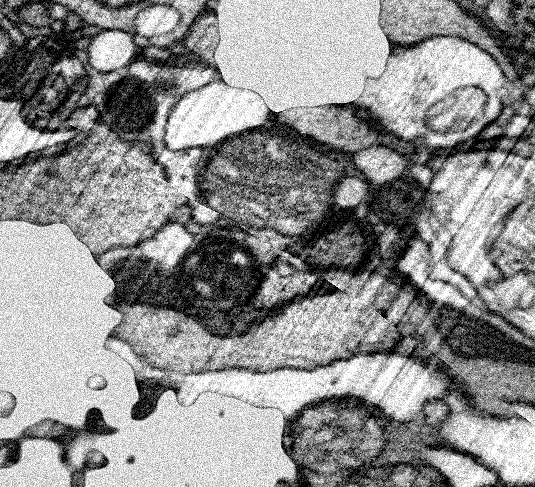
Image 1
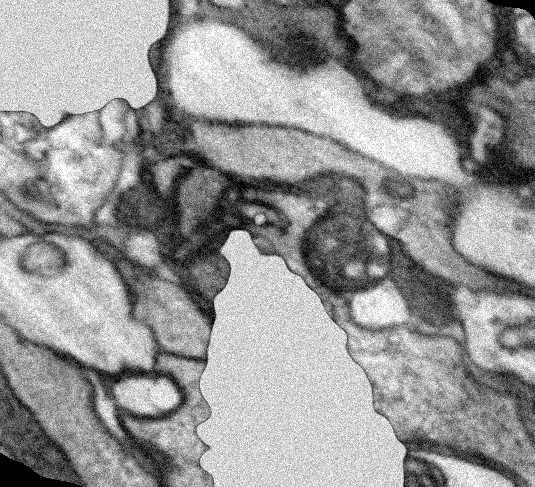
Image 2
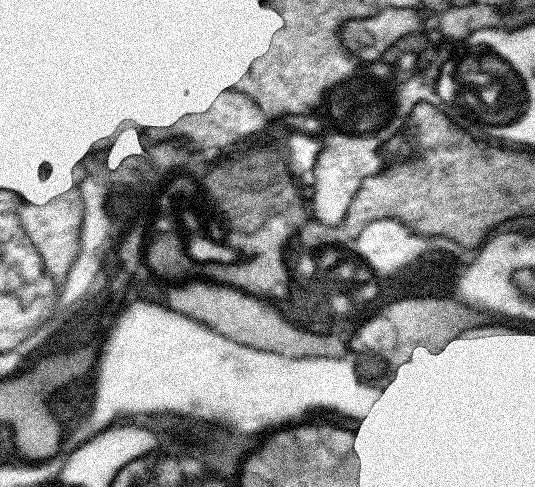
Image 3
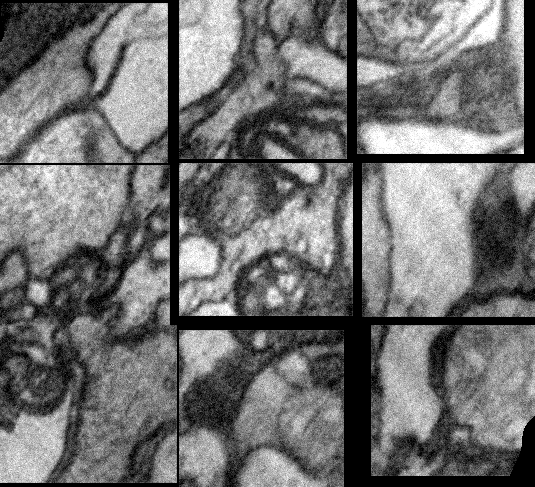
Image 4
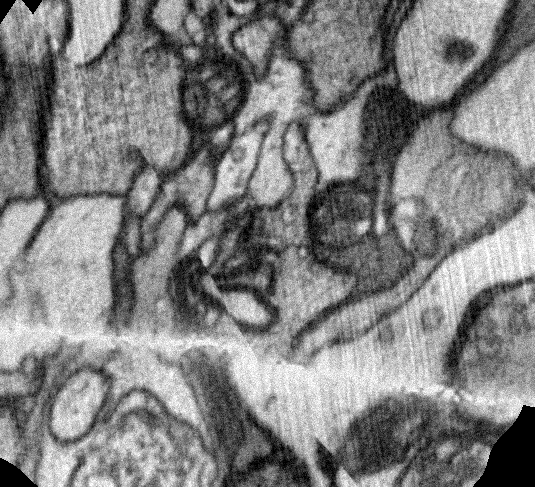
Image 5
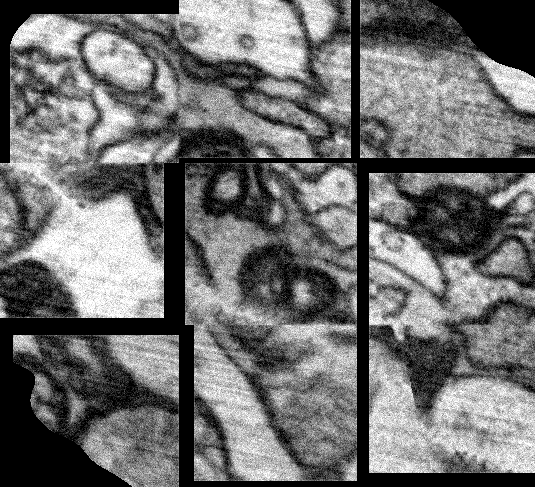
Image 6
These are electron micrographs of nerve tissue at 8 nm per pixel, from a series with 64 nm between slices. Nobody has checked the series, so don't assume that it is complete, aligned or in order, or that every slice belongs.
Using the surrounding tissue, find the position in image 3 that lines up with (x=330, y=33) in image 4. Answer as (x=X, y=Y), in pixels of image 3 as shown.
(x=57, y=221)

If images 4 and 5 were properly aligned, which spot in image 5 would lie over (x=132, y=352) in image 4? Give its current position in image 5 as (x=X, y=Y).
(x=304, y=68)

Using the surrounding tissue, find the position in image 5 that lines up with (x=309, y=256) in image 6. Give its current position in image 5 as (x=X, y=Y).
(x=307, y=218)

